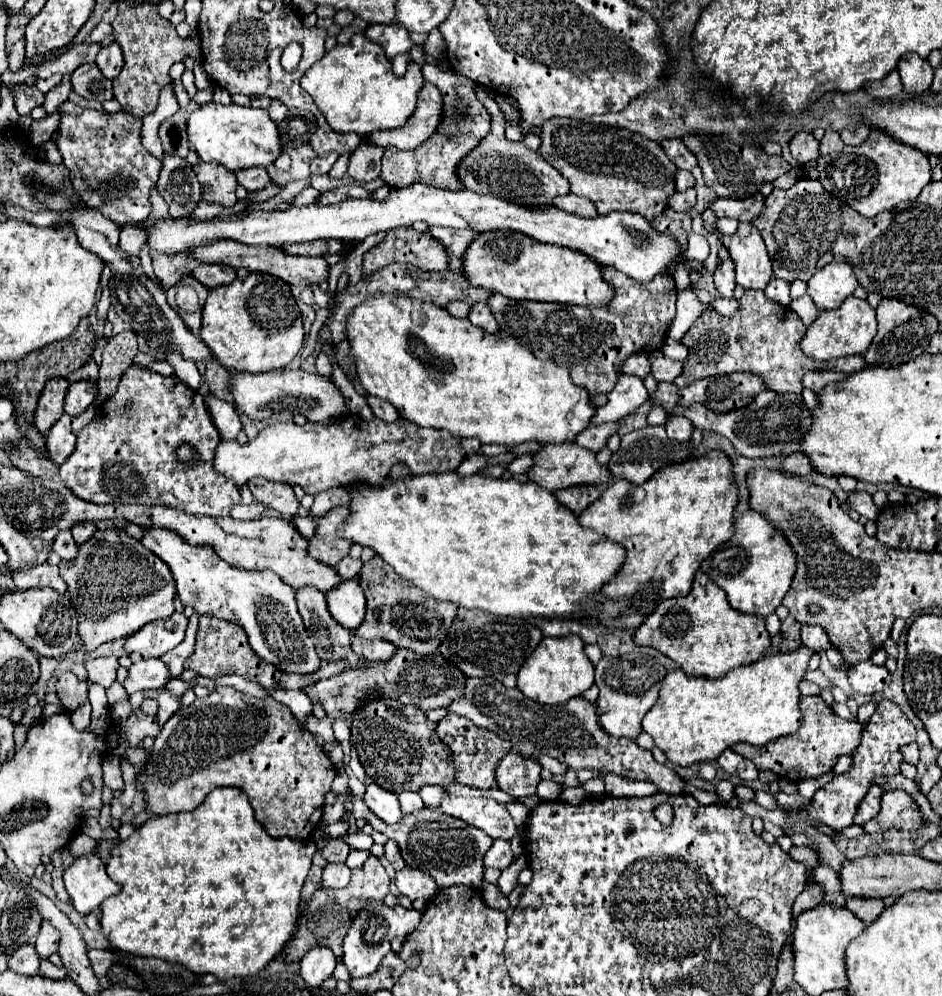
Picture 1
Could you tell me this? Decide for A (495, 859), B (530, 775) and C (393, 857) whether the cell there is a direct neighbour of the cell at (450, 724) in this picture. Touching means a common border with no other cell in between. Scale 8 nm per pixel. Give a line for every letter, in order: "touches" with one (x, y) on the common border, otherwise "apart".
A: apart
B: touches (496, 766)
C: apart

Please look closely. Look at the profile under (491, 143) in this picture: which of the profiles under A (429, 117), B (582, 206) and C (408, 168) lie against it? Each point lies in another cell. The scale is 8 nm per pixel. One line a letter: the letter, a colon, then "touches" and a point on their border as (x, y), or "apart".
A: apart
B: touches (558, 196)
C: touches (467, 154)

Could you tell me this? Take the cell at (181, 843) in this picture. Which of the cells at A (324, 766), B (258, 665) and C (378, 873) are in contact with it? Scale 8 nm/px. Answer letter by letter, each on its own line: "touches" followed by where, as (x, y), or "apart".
A: touches (250, 806)
B: apart
C: touches (290, 937)

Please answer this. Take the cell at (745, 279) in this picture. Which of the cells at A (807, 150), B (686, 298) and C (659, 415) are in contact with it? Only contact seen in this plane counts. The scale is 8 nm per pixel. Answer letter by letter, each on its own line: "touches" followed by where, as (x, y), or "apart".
A: apart
B: apart
C: apart

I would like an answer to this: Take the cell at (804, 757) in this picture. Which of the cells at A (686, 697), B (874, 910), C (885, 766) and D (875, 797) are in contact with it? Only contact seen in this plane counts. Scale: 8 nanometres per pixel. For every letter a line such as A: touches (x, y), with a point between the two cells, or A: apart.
A: touches (779, 736)
B: apart
C: touches (859, 741)
D: apart

